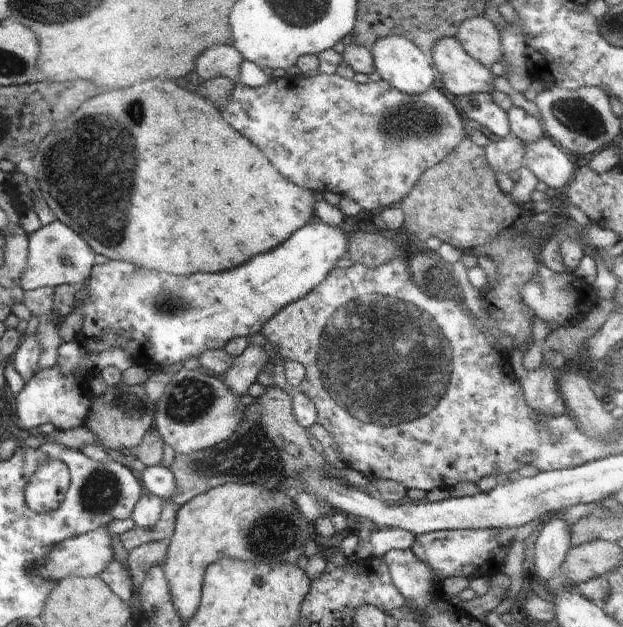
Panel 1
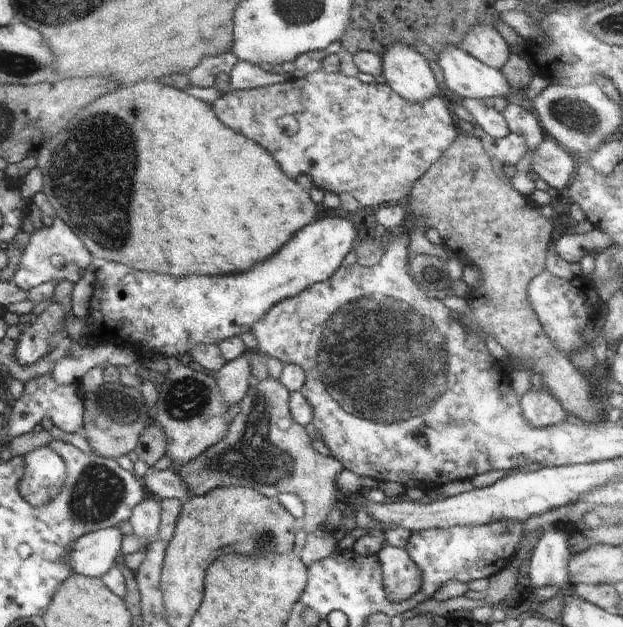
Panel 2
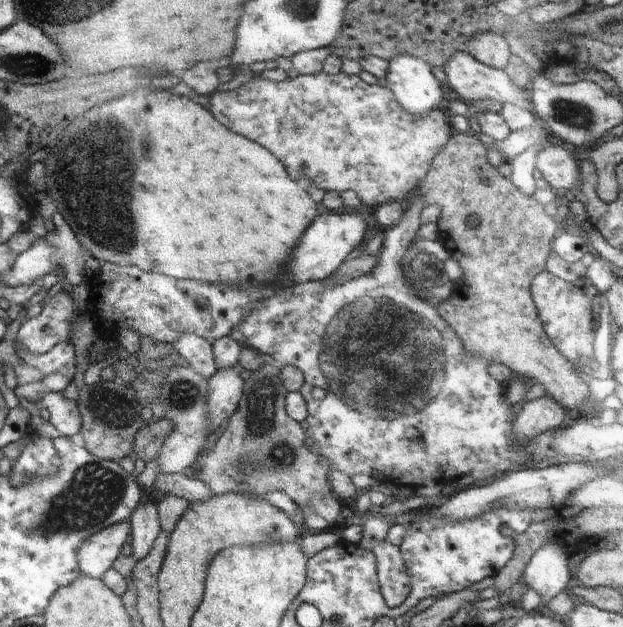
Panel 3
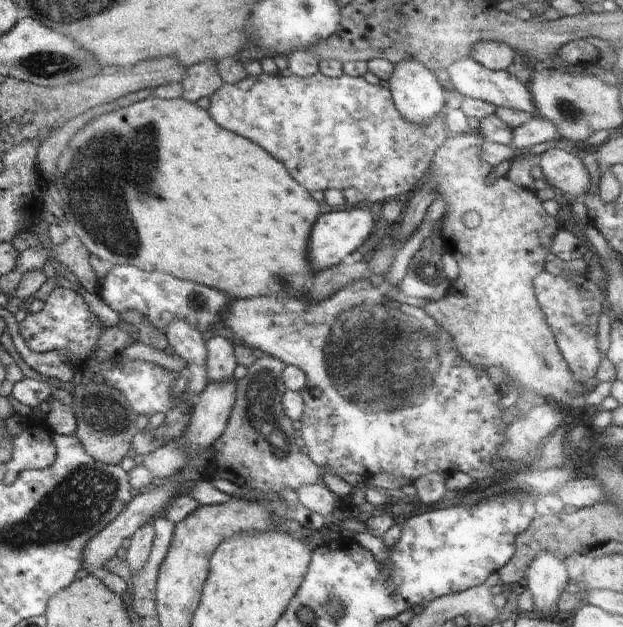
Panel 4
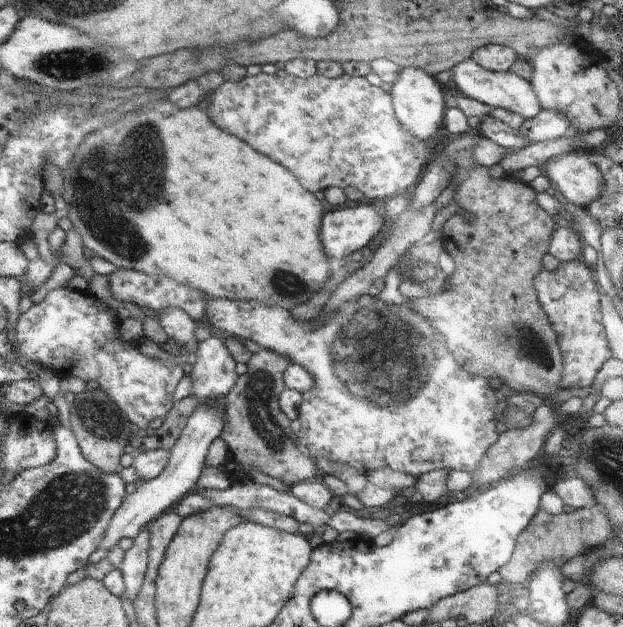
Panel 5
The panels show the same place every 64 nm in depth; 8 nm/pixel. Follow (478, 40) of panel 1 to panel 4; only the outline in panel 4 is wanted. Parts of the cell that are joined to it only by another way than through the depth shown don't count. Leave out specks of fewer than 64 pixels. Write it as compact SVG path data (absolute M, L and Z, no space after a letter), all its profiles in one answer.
M480 40L470 46L468 55L490 70L506 71L506 68L512 64L515 53L504 42Z

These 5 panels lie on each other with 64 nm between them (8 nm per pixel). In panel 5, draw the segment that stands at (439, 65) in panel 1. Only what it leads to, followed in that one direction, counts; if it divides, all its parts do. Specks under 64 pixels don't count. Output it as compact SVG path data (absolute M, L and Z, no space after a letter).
M471 58L456 64L450 73L451 79L454 80L462 94L478 100L478 102L482 102L486 106L504 108L504 110L520 114L524 121L534 118L541 111L540 102L536 98L532 85L518 74L512 74L510 71L488 71L478 66Z

